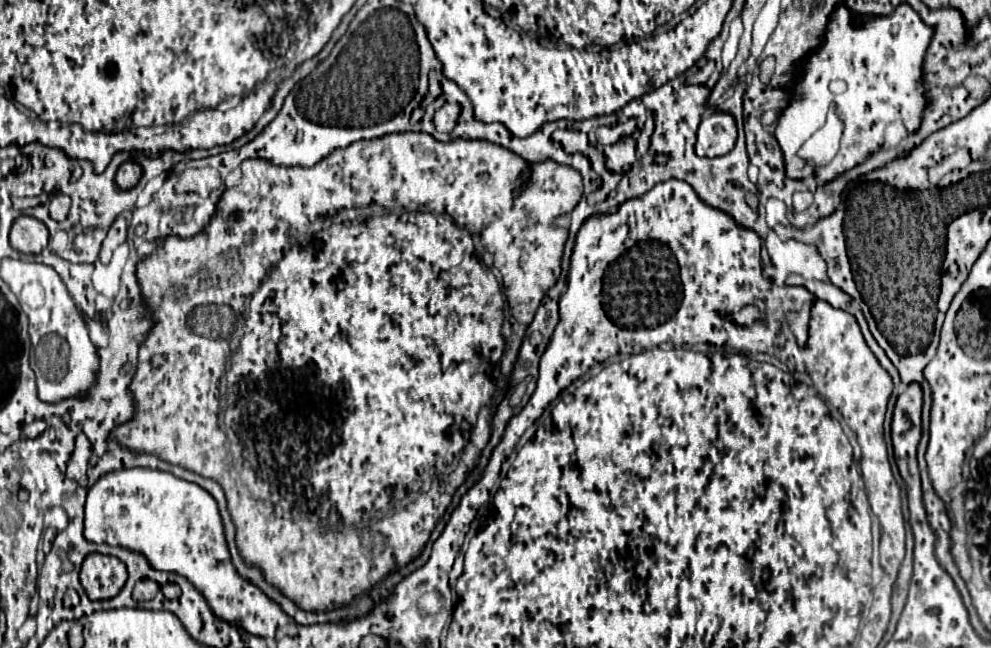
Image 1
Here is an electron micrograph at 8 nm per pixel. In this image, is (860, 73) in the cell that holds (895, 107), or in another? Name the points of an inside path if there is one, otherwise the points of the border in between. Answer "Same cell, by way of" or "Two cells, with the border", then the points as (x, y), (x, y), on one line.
Same cell, by way of (895, 99), (866, 94)

